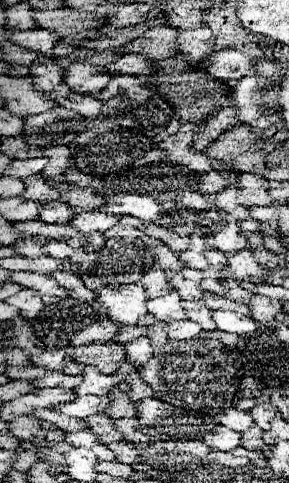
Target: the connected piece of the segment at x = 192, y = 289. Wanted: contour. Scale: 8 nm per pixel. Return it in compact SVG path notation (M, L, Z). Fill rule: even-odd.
M183 268L181 272L169 276L171 286L183 296L183 300L201 300L205 296L205 290L201 288L201 280L203 280L203 272L191 268Z

